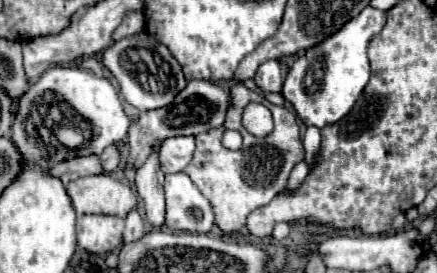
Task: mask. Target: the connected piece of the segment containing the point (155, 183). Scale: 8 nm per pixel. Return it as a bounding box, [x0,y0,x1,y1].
[134,149,164,227]

